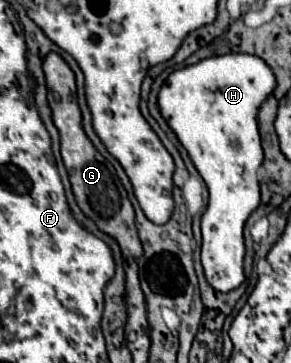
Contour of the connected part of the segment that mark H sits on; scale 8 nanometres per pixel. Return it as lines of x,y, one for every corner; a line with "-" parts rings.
229,53
173,71
159,91
161,115
189,151
209,189
209,205
201,217
201,263
209,285
223,293
237,289
245,281
243,227
261,203
257,171
263,163
263,147
257,115
275,87
275,73
261,57

